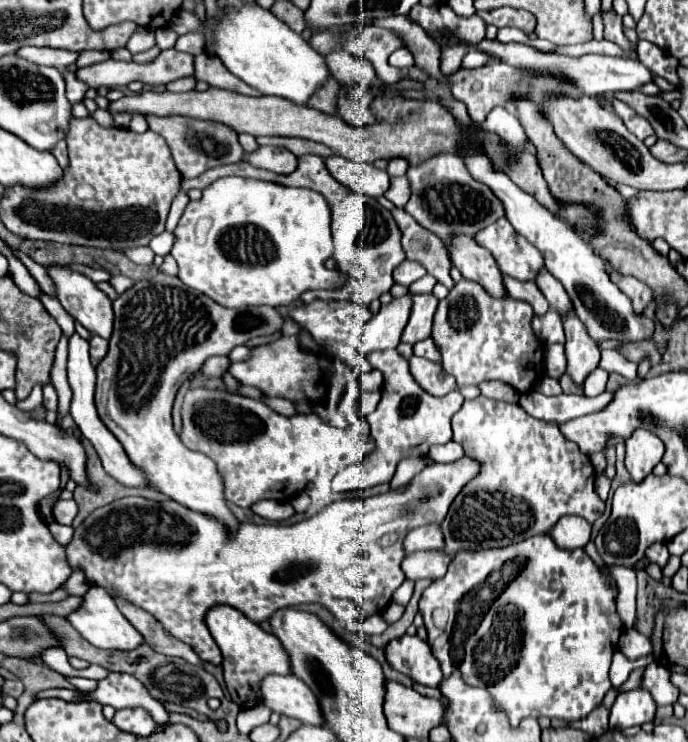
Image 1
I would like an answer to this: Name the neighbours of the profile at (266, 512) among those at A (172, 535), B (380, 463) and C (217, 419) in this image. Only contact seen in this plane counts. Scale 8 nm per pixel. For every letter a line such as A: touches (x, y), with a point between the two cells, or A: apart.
A: touches (277, 522)
B: apart
C: touches (271, 499)

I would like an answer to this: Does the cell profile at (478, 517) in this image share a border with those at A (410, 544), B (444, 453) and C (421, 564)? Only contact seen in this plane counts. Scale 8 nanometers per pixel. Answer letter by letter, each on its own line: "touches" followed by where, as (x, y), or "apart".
A: touches (442, 536)
B: touches (461, 445)
C: touches (447, 553)

